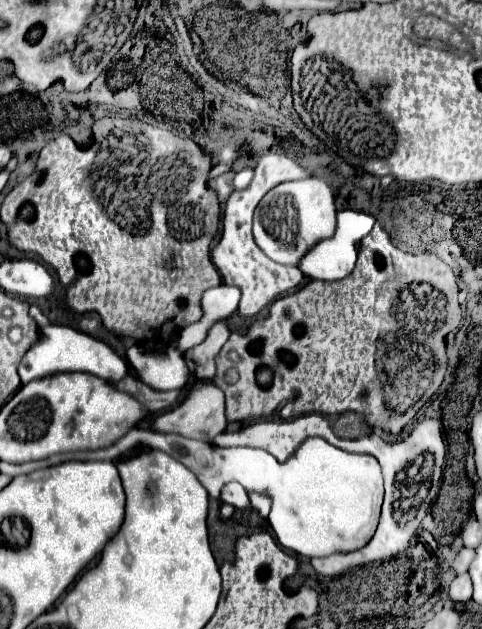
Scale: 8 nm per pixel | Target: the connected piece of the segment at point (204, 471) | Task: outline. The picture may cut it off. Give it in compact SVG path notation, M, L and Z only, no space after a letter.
M132 428L118 442L84 452L66 452L44 458L44 466L68 460L116 460L134 446L148 446L164 450L190 468L210 498L220 500L220 490L228 482L240 482L248 492L266 494L272 500L268 522L286 550L300 556L330 556L334 552L350 552L362 548L376 532L380 506L384 500L384 480L380 462L370 454L354 454L332 446L320 436L306 438L288 462L278 462L262 448L222 448L212 442L190 440L180 434L160 434L148 428Z

